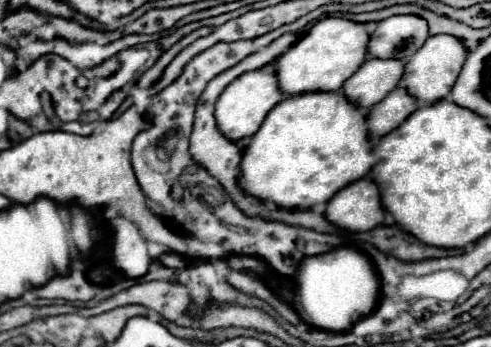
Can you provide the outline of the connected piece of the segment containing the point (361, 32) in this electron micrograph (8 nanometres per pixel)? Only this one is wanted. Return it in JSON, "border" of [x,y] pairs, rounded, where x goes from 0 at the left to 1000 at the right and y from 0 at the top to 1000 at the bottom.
{"border":[[[670,46],[642,63],[629,81],[629,98],[609,110],[572,167],[564,167],[556,202],[564,213],[568,248],[580,271],[617,271],[642,259],[682,265],[695,259],[703,225],[743,179],[752,161],[747,127],[756,110],[756,69],[719,63],[695,46]]]}

